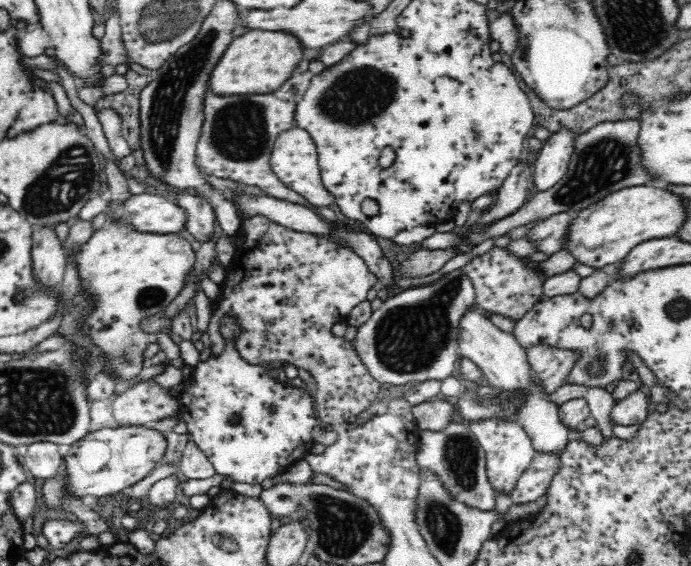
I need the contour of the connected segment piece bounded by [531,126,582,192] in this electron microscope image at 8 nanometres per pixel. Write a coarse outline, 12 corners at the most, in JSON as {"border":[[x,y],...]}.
{"border":[[576,130],[552,132],[532,162],[533,192],[566,174]]}

